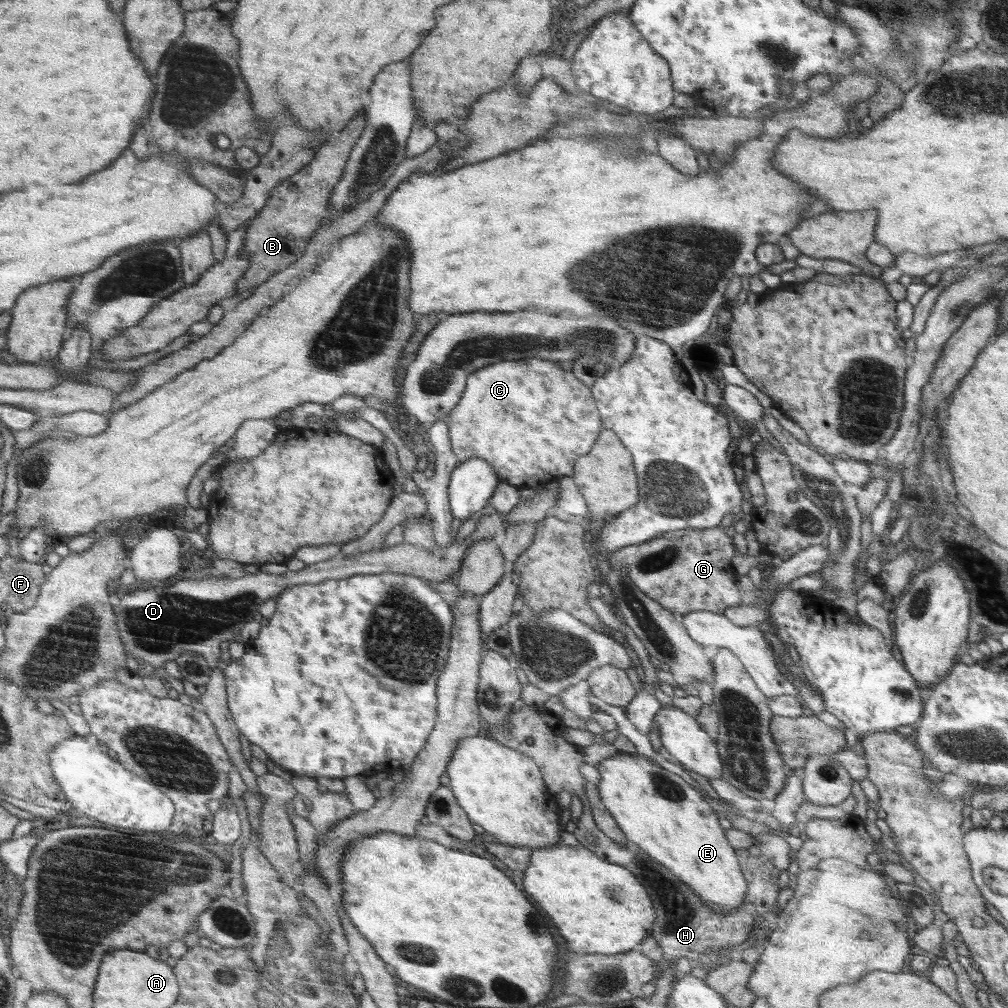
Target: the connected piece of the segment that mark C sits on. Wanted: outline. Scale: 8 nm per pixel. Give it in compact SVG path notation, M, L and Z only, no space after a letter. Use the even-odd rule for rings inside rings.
M523 358L520 360L505 360L497 362L493 365L485 366L484 369L478 370L468 378L468 384L465 386L464 396L458 406L449 413L449 417L444 418L443 422L448 426L448 434L450 436L450 444L452 444L452 452L459 463L472 461L474 458L485 459L497 472L498 478L502 478L506 483L517 488L535 488L539 485L546 485L548 482L558 480L564 477L573 477L574 464L580 457L584 457L593 448L594 442L598 439L600 430L604 424L601 420L601 414L596 410L596 402L594 402L590 388L584 386L582 382L578 382L570 372L564 372L558 364L554 366L548 360L540 360L540 358Z

